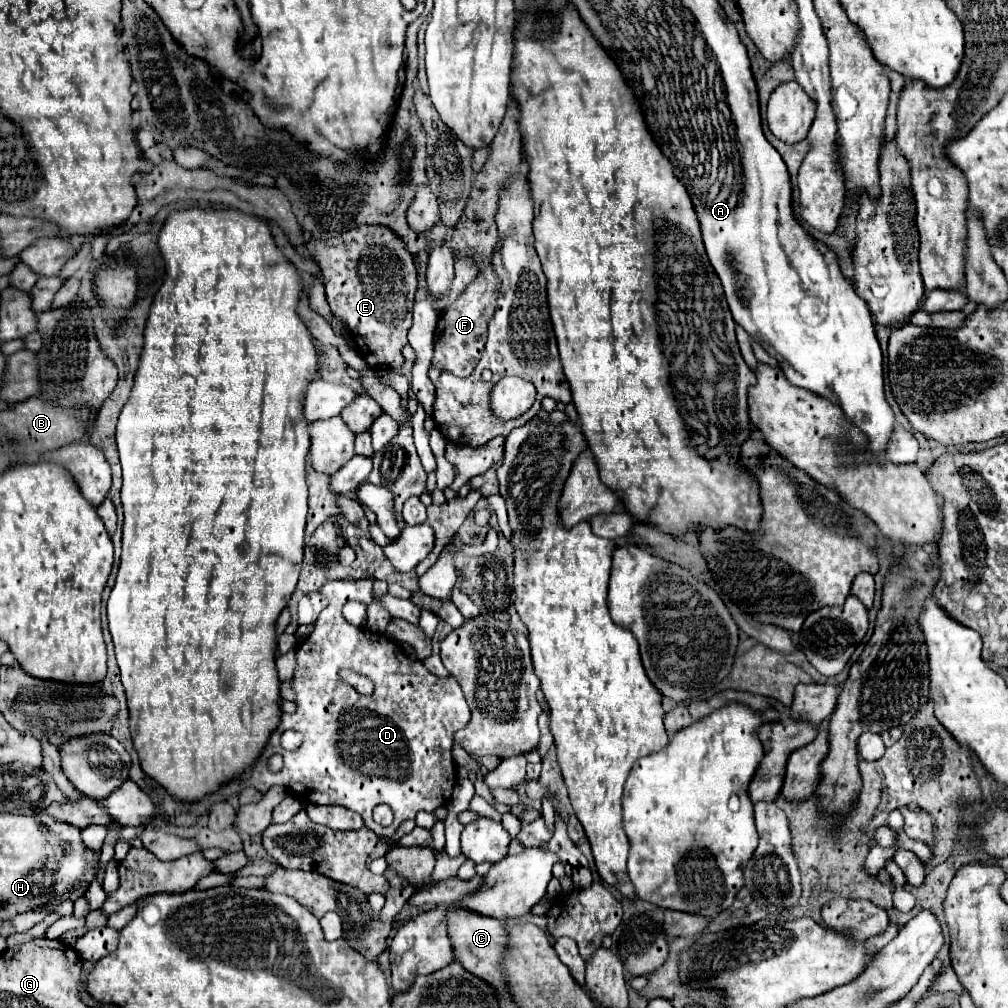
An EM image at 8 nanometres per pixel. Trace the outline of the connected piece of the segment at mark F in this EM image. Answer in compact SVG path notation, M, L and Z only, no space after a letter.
M484 266L480 278L470 282L464 294L460 294L458 300L440 316L434 340L432 368L442 372L458 372L458 378L468 378L474 372L486 344L488 320L496 308L496 286L500 286L500 282L496 282L496 274Z

